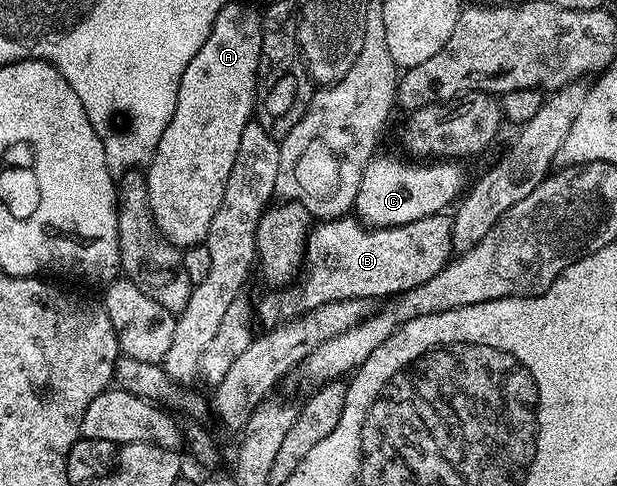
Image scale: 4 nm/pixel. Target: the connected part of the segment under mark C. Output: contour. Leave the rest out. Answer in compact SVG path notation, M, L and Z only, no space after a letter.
M374 156L359 184L356 217L376 228L411 224L432 214L448 211L466 193L465 174L453 160L429 160L426 163L426 166L420 166L417 162L404 162L401 158Z

